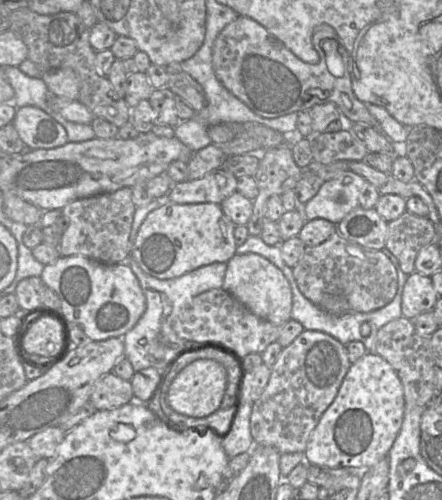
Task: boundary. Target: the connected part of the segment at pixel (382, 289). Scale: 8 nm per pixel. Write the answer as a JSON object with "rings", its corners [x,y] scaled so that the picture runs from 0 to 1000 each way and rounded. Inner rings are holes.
{"rings":[[[765,462],[717,492],[692,492],[661,542],[679,584],[719,614],[733,614],[733,602],[740,598],[778,596],[790,608],[790,622],[833,626],[880,608],[900,578],[898,542],[862,500],[842,500],[790,484]]]}

